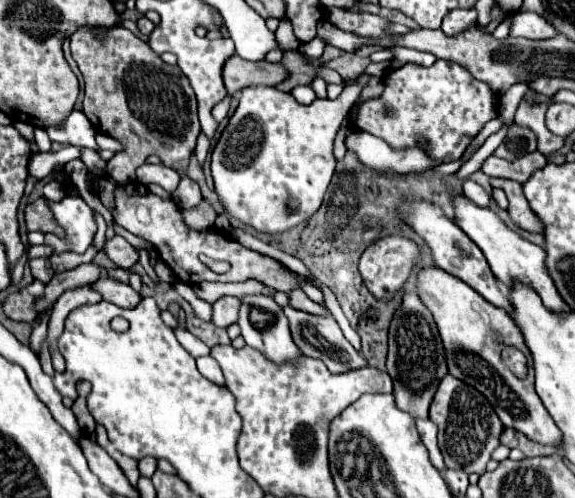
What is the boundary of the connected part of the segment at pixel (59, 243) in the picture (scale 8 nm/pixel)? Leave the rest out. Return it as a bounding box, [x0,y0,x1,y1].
[46,196,96,252]

